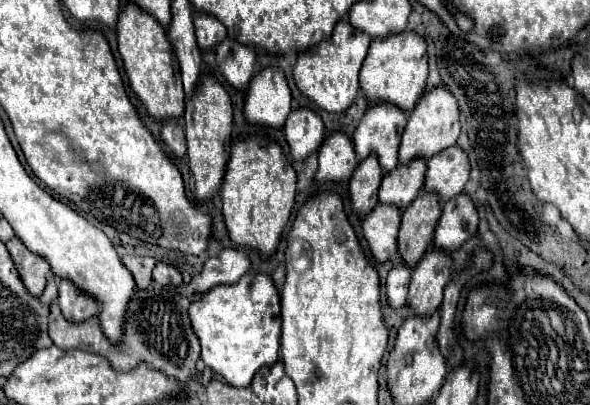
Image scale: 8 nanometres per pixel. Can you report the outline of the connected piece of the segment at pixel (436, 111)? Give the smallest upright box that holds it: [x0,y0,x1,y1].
[399,87,461,165]

